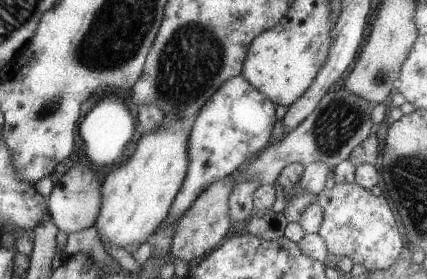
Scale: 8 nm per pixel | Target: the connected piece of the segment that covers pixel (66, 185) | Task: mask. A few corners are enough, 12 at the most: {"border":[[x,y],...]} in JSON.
{"border":[[83,164],[59,176],[47,198],[55,228],[95,224],[97,176]]}

